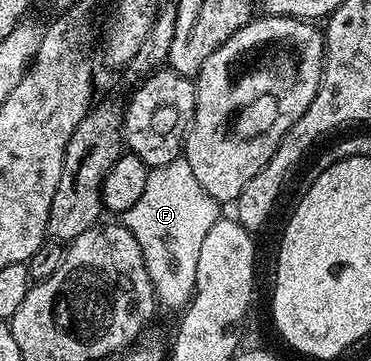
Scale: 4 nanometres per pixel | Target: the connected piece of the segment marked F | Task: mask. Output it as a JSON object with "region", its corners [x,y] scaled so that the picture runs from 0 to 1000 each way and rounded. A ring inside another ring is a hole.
{"region":[[[477,440],[423,457],[402,476],[394,529],[383,529],[372,562],[329,596],[329,620],[364,651],[383,684],[394,751],[404,751],[404,773],[439,853],[445,845],[453,856],[485,861],[518,831],[518,814],[528,809],[534,706],[544,695],[544,670],[555,665],[555,640],[596,609],[593,579],[596,560],[544,529],[544,507],[534,507],[523,474],[512,474],[512,452]]]}

